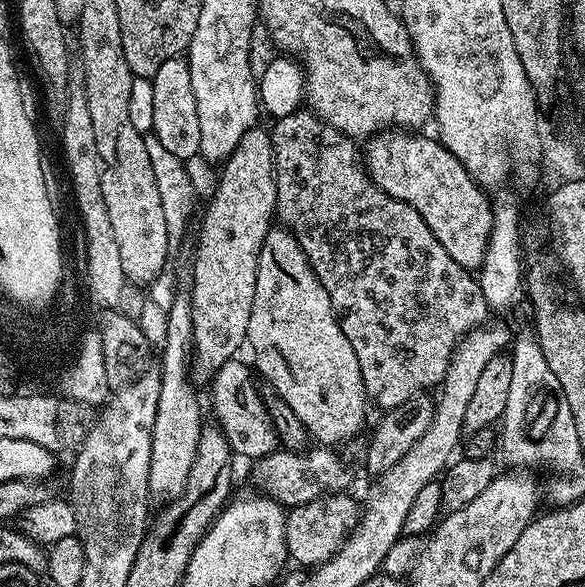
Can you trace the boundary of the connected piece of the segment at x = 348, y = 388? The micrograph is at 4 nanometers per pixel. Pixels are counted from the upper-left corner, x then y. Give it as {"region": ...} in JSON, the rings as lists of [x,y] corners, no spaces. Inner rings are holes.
{"region":[[[272,227],[268,231],[268,235],[264,235],[264,243],[260,247],[260,263],[256,271],[256,299],[252,299],[252,316],[248,319],[248,335],[246,336],[246,345],[248,349],[254,352],[254,361],[252,365],[260,374],[261,380],[267,381],[269,388],[274,390],[296,411],[296,416],[304,425],[309,436],[313,438],[319,446],[322,447],[342,447],[345,441],[350,441],[362,429],[362,424],[366,421],[366,405],[368,406],[368,398],[366,396],[366,388],[362,382],[360,375],[360,363],[356,363],[356,351],[352,351],[352,343],[348,343],[348,335],[344,335],[344,331],[340,327],[340,323],[334,314],[332,303],[328,299],[328,291],[324,291],[324,287],[320,283],[320,279],[316,279],[316,271],[312,271],[312,267],[308,263],[308,259],[304,255],[304,251],[300,247],[300,243],[296,239],[296,235],[292,235],[290,230],[285,227]]]}

